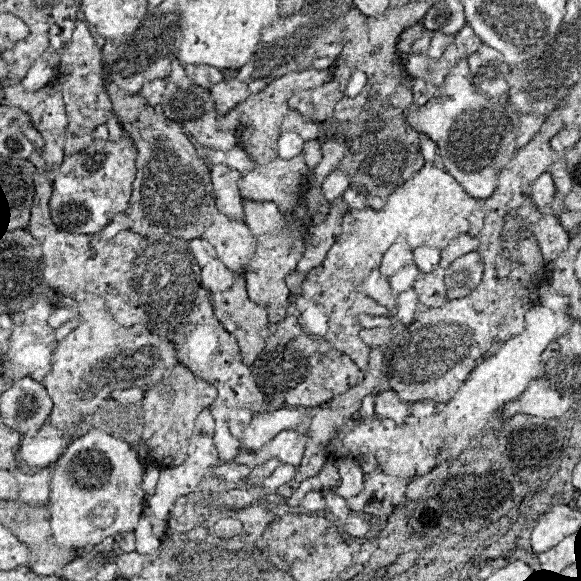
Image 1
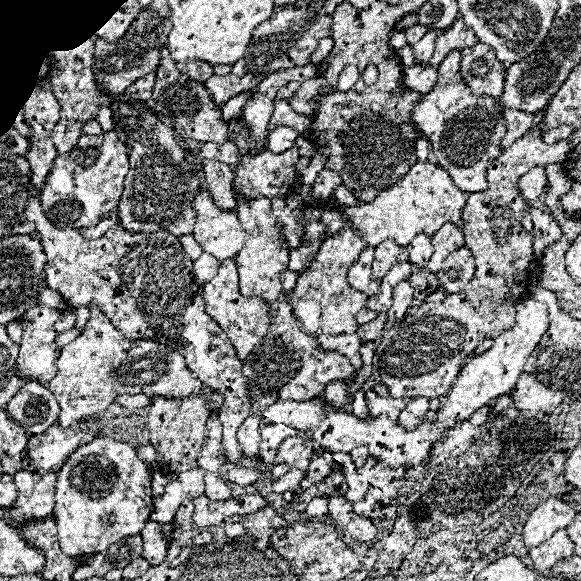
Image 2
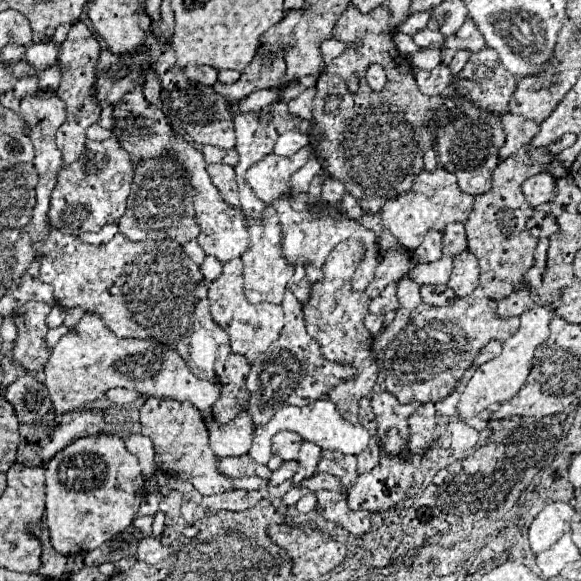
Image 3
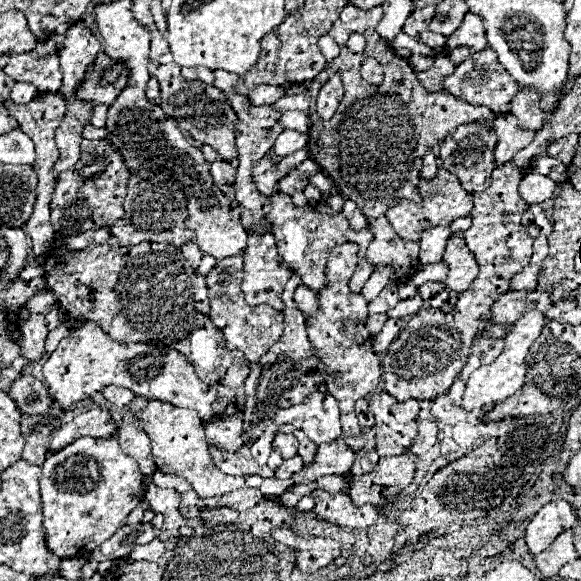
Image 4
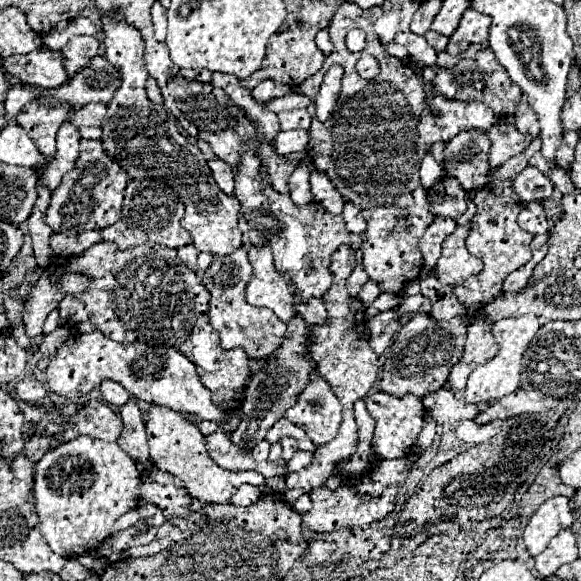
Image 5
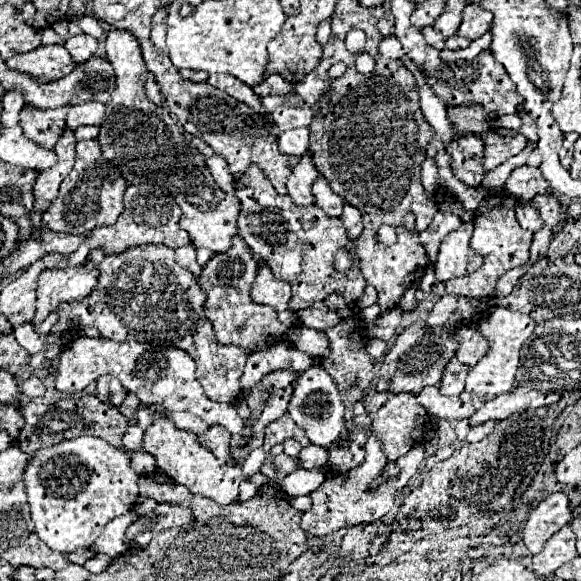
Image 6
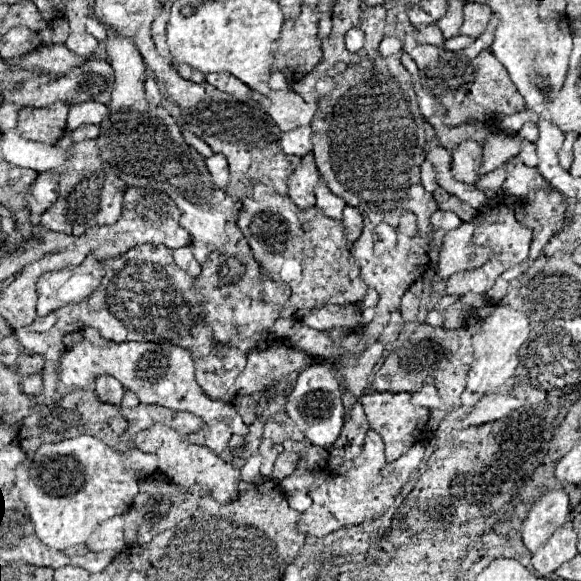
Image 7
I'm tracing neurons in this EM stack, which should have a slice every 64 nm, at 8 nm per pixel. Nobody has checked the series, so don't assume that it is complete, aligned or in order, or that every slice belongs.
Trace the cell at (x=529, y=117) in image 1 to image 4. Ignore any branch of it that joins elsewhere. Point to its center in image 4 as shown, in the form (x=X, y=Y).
(x=511, y=139)

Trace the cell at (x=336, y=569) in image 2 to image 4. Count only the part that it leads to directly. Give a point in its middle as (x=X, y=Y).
(x=316, y=554)

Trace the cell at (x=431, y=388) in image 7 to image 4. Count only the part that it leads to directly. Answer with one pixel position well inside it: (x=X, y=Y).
(x=443, y=410)

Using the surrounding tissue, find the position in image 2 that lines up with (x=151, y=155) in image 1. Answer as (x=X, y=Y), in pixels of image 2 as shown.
(x=144, y=150)

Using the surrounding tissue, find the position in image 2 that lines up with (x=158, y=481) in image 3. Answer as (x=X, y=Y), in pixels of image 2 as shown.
(x=165, y=486)

